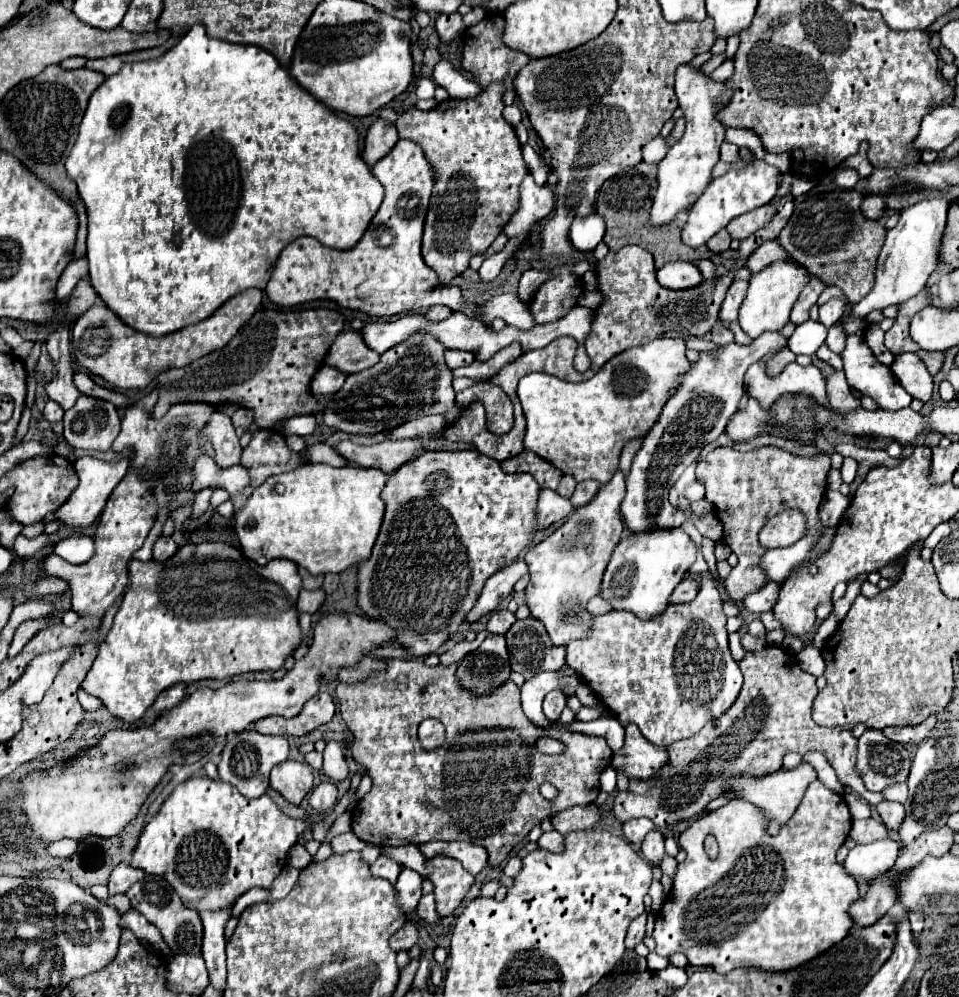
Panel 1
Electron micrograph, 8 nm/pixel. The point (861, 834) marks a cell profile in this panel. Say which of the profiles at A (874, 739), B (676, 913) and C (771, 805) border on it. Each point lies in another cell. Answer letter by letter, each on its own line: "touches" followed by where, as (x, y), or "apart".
A: apart
B: touches (850, 828)
C: apart

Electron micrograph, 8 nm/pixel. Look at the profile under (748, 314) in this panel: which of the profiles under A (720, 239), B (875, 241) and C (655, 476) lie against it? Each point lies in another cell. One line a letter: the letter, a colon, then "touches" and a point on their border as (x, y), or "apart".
A: apart
B: touches (801, 265)
C: touches (766, 332)

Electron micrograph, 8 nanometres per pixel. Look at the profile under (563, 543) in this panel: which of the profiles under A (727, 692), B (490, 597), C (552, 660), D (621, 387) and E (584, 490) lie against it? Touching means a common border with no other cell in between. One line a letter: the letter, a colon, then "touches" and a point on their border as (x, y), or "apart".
A: touches (581, 636)
B: touches (525, 563)
C: touches (546, 630)
D: touches (610, 477)
E: touches (591, 498)

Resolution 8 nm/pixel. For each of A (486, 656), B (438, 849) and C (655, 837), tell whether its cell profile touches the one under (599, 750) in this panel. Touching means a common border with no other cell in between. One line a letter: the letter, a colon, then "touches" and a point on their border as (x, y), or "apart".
A: touches (472, 693)
B: touches (461, 841)
C: apart

